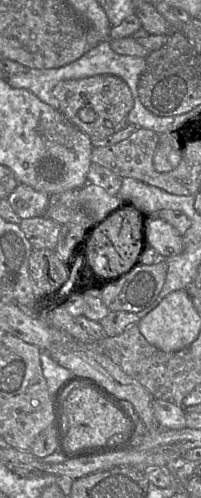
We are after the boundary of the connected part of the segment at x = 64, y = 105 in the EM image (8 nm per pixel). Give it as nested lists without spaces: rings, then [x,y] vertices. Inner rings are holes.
[[[95,75],[76,80],[63,80],[52,90],[53,96],[59,102],[59,112],[91,140],[104,139],[120,130],[127,123],[127,115],[134,106],[134,100],[127,83],[115,75]],[[81,109],[88,109],[94,114],[92,122],[79,117]]]

